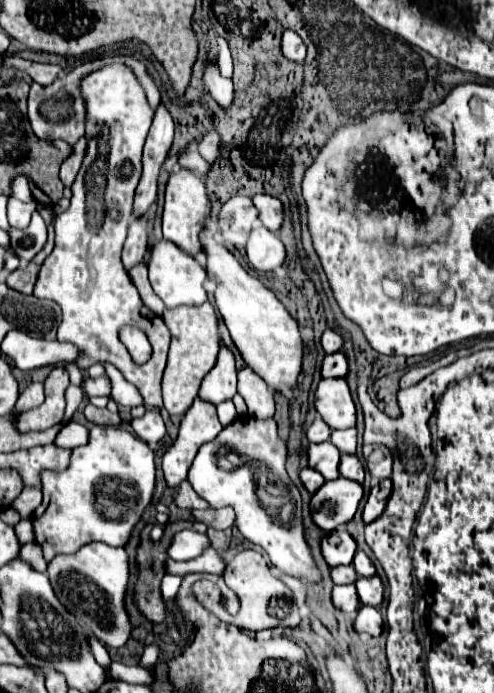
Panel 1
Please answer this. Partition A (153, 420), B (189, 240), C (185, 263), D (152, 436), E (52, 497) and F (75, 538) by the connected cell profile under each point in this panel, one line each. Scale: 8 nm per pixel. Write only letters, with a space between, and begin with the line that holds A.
A D
B
C
E F

